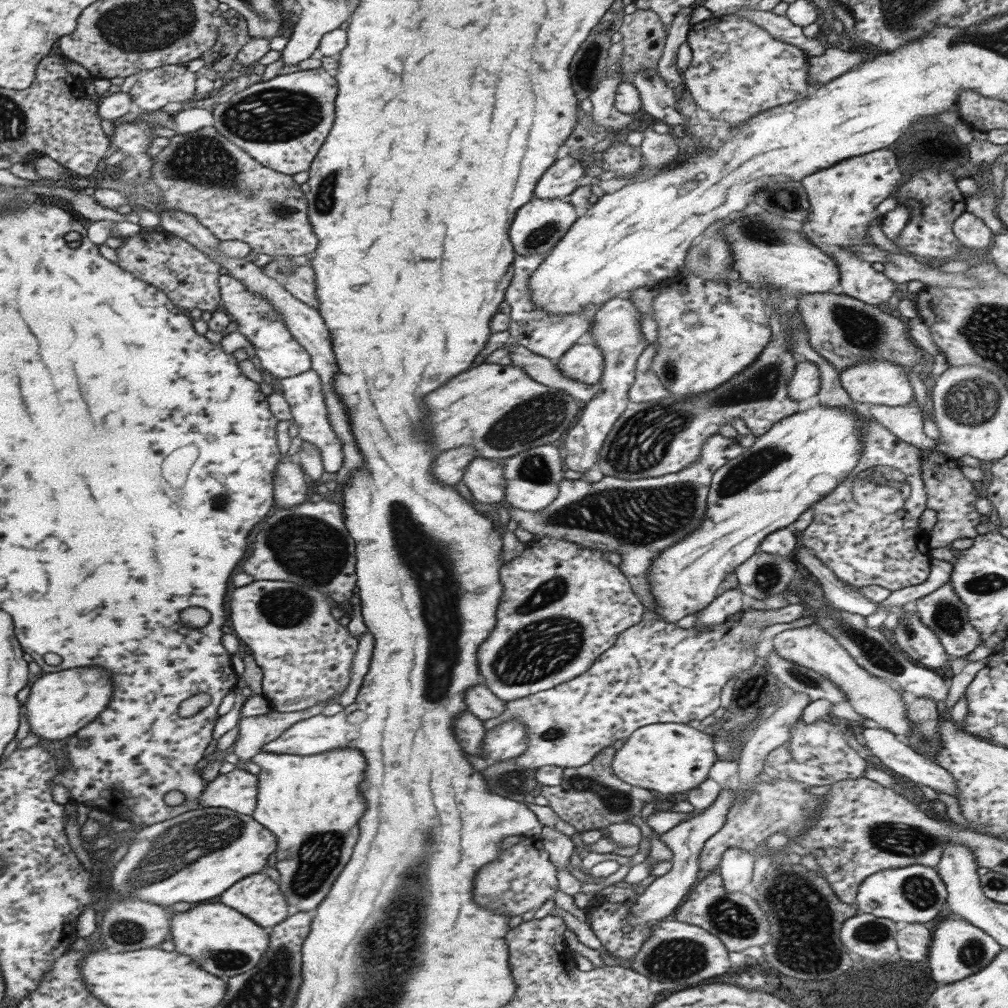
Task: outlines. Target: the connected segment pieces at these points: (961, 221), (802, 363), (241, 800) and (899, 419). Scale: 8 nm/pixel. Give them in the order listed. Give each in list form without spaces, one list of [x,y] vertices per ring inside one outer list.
[[[965,210],[953,221],[952,231],[960,246],[975,250],[975,254],[984,252],[993,237],[981,219]]]
[[[797,360],[791,373],[789,382],[786,384],[788,397],[799,402],[818,393],[820,376],[818,368],[806,360]]]
[[[238,768],[226,774],[217,773],[215,778],[206,784],[206,787],[200,792],[198,806],[219,807],[232,810],[234,813],[241,813],[249,816],[256,805],[256,784],[257,776],[252,775]]]
[[[913,397],[907,404],[901,406],[883,406],[869,404],[864,407],[864,413],[881,423],[897,438],[918,449],[931,449],[936,441],[923,433],[923,418]]]

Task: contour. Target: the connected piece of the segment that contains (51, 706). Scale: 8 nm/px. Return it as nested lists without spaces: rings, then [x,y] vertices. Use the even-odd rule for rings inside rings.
[[[77,667],[53,674],[45,674],[39,680],[33,682],[29,698],[25,702],[27,710],[27,724],[29,724],[29,733],[35,733],[40,739],[61,740],[71,736],[76,730],[91,722],[101,710],[105,710],[105,704],[111,698],[111,682],[109,674],[99,667]]]

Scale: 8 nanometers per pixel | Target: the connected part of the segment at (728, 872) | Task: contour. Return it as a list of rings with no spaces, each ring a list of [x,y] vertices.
[[[729,847],[721,853],[717,872],[727,892],[739,892],[750,883],[755,855],[739,847]]]

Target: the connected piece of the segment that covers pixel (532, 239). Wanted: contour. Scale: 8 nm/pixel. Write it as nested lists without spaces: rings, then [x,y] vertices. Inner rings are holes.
[[[532,198],[517,210],[513,222],[509,226],[509,242],[513,246],[515,256],[526,254],[543,255],[556,245],[556,242],[567,232],[567,229],[577,220],[575,209],[571,203],[558,198]]]

